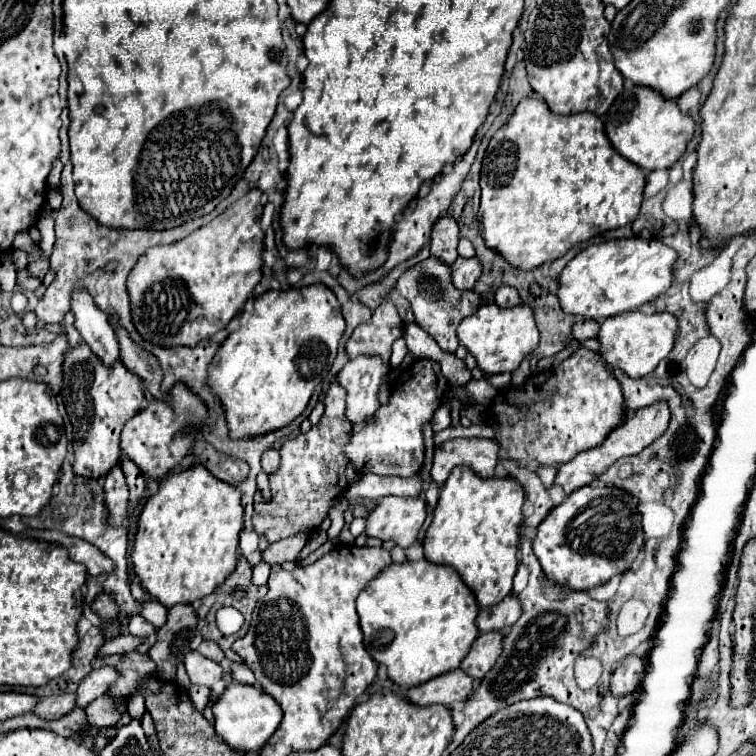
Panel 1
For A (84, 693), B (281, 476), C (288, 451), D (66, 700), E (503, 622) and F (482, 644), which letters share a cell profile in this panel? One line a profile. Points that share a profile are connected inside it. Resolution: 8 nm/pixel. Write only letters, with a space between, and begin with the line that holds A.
A
B C
D
E
F

